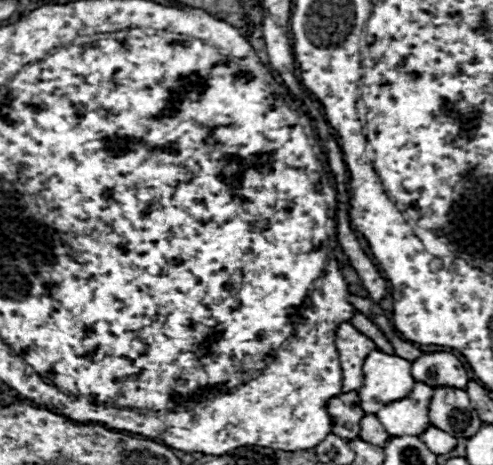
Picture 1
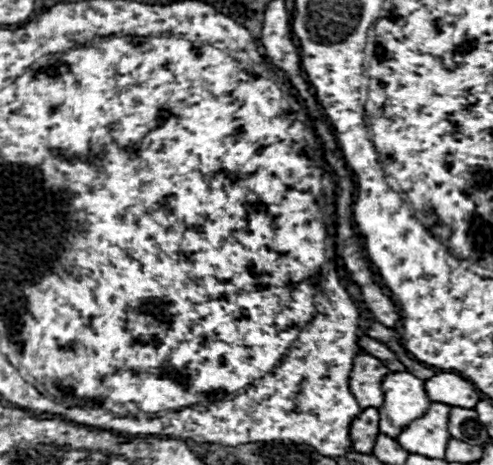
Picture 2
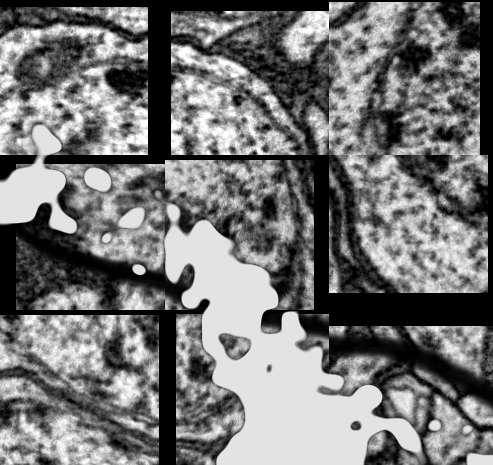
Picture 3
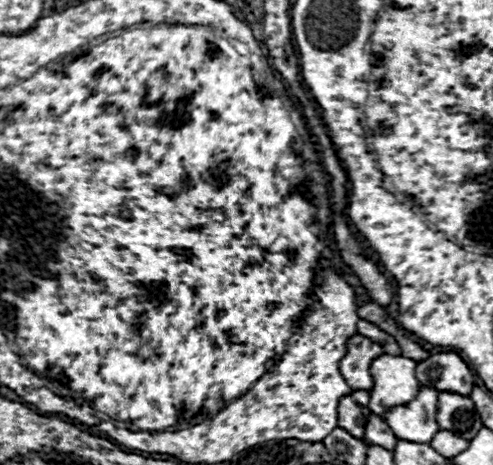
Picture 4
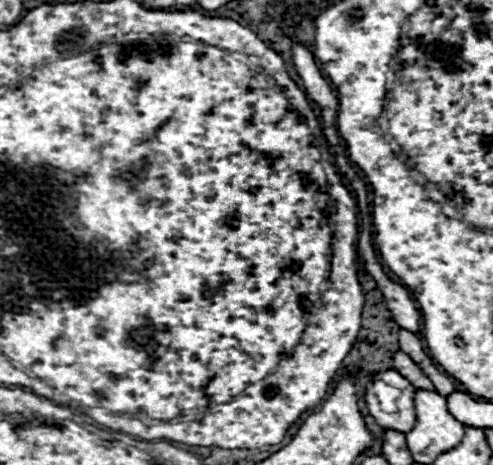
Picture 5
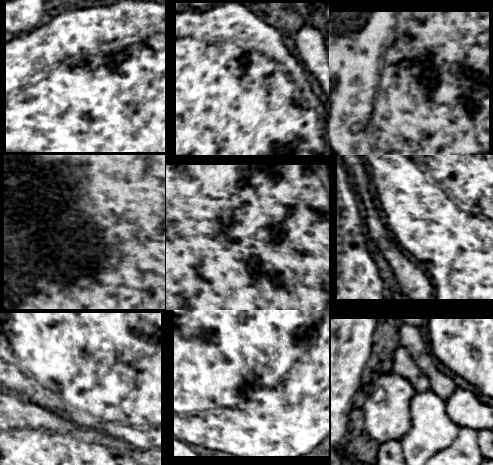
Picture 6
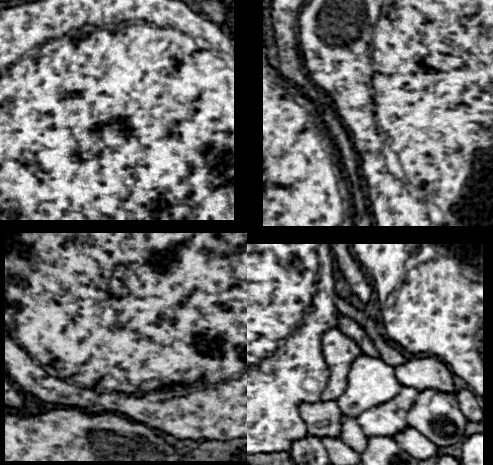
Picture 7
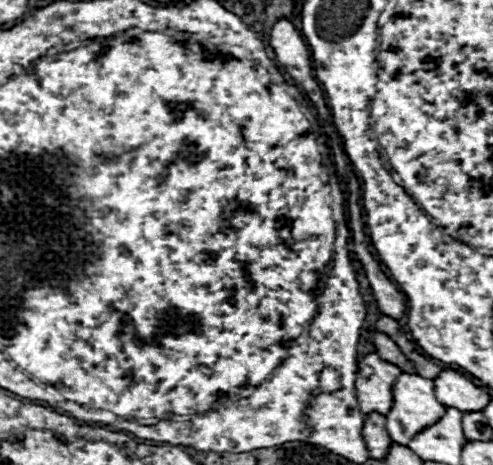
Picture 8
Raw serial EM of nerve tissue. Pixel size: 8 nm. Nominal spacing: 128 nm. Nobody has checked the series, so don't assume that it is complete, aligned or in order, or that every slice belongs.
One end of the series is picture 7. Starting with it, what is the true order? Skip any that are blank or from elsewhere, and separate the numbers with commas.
7, 1, 4, 2, 8, 6, 5, 3

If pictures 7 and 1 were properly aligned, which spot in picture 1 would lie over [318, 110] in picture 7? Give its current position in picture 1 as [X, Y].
[306, 118]

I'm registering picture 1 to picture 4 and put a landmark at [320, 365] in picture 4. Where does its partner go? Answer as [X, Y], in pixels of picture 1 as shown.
[321, 369]

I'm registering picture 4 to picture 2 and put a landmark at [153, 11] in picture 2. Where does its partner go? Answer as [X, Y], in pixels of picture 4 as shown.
[163, 0]

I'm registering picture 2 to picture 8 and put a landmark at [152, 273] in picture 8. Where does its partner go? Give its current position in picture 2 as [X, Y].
[150, 270]

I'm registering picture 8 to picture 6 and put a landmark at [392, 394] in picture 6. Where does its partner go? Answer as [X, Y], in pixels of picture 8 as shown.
[386, 379]

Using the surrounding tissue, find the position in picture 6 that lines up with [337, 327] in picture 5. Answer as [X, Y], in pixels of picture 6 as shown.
[347, 336]

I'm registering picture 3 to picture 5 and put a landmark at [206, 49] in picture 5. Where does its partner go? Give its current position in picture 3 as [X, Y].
[204, 75]

